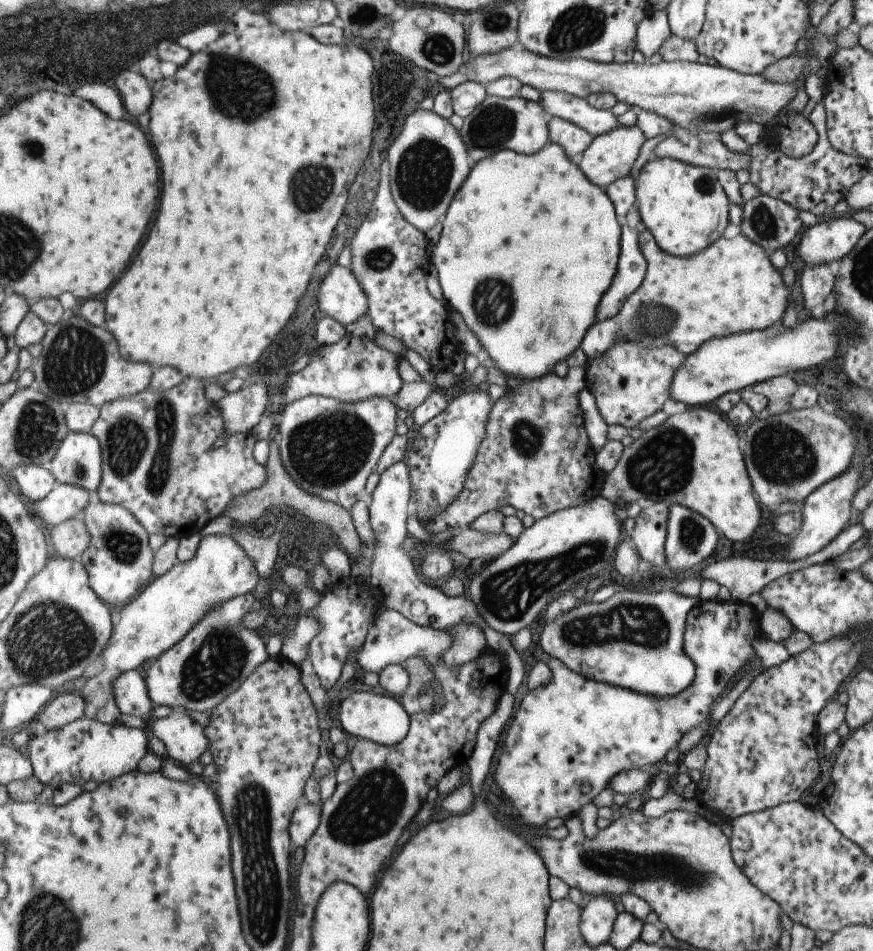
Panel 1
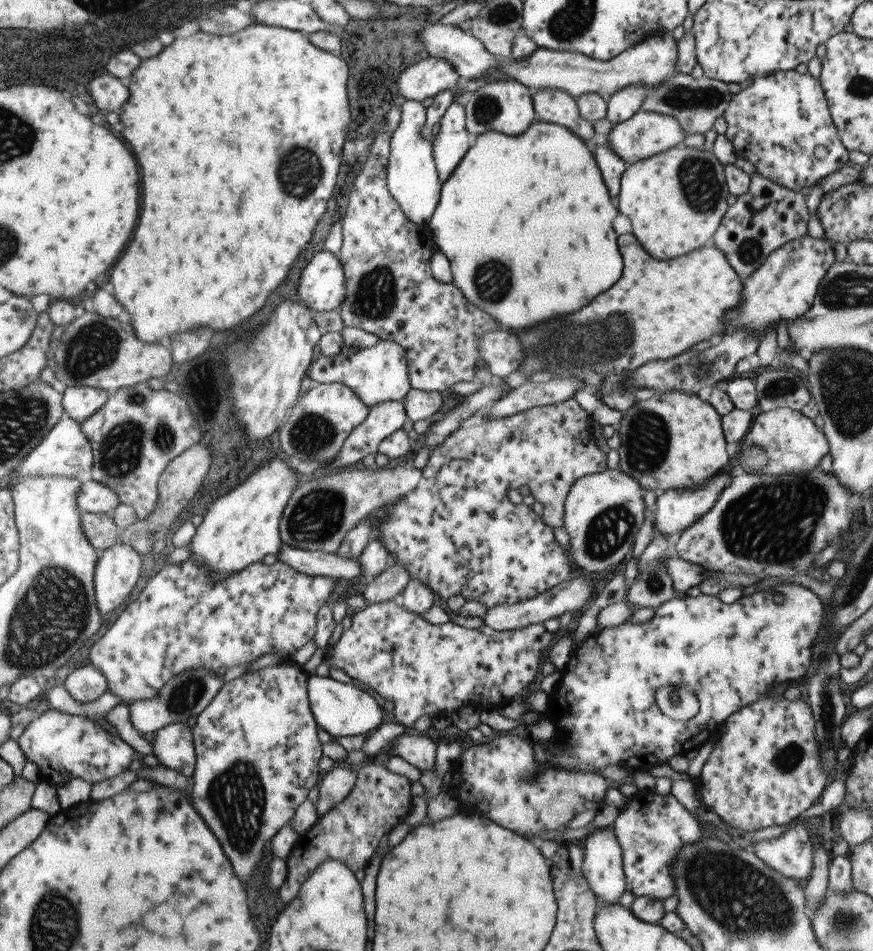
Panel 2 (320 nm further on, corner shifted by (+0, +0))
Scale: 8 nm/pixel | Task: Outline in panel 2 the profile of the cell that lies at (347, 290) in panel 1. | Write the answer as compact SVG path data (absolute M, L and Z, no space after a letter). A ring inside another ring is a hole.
M324 248L314 252L298 278L295 298L318 312L336 312L345 294L345 277L341 263Z

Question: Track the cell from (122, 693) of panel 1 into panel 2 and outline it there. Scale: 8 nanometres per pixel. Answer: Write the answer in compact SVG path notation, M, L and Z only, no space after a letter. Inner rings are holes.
M82 666L69 672L62 686L73 700L85 704L105 692L106 680L91 666Z

